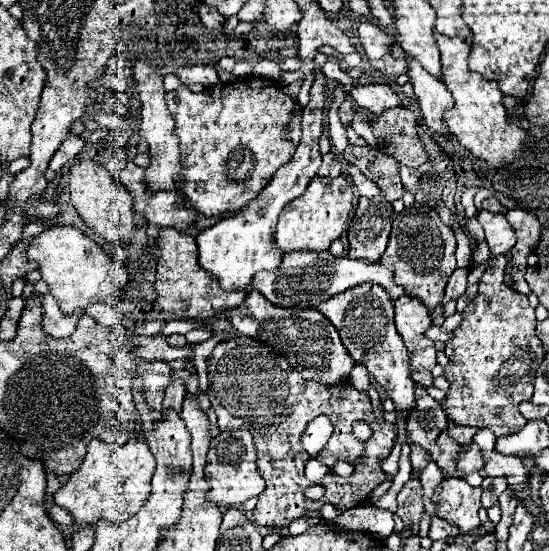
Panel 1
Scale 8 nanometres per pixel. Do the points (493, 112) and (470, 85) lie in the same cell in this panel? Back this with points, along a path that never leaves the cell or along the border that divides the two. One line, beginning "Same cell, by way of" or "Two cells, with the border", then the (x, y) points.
Same cell, by way of (482, 100)

